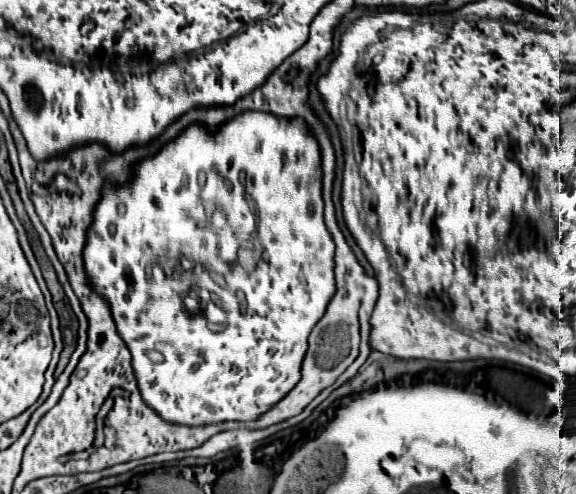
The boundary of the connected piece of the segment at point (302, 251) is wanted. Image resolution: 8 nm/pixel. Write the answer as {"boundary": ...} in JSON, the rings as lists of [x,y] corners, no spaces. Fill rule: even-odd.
{"boundary":[[[247,111],[247,113],[239,115],[237,119],[233,119],[231,123],[221,125],[219,131],[215,131],[215,133],[209,133],[209,131],[203,129],[201,125],[193,125],[191,129],[185,129],[177,139],[173,139],[171,143],[167,143],[157,155],[147,157],[145,161],[137,163],[137,165],[135,165],[135,177],[133,177],[133,181],[131,181],[129,185],[125,185],[125,187],[105,185],[105,187],[103,187],[103,197],[101,197],[101,201],[97,203],[95,211],[93,211],[93,219],[95,219],[95,221],[93,221],[93,225],[89,227],[87,245],[85,245],[85,251],[83,251],[87,275],[89,275],[89,279],[91,279],[93,289],[95,289],[99,295],[103,295],[103,297],[109,301],[109,305],[111,305],[111,313],[113,313],[113,321],[115,321],[115,325],[117,325],[117,331],[119,331],[119,335],[123,337],[123,341],[127,343],[127,347],[129,347],[129,351],[131,351],[131,355],[133,355],[133,369],[135,369],[135,377],[137,377],[137,381],[139,381],[139,389],[141,389],[141,395],[143,395],[145,403],[147,403],[151,409],[155,409],[165,421],[179,423],[179,425],[207,425],[207,423],[219,423],[219,421],[233,419],[233,421],[243,421],[243,423],[245,423],[245,421],[257,419],[261,413],[265,413],[267,409],[271,409],[279,399],[283,399],[283,397],[293,389],[293,385],[301,379],[301,361],[303,361],[305,351],[307,351],[307,337],[309,337],[311,329],[315,327],[315,323],[323,317],[323,313],[325,313],[325,309],[327,309],[327,303],[331,301],[331,297],[333,297],[333,293],[335,293],[335,279],[333,279],[335,243],[333,243],[333,239],[331,239],[331,235],[329,235],[329,231],[327,231],[327,227],[325,227],[325,223],[323,223],[321,153],[319,153],[317,141],[313,139],[313,135],[309,133],[309,129],[305,127],[305,123],[303,123],[301,119],[279,119],[279,117],[271,115],[271,113]],[[229,229],[251,229],[251,231],[255,231],[255,237],[257,237],[257,241],[259,241],[257,247],[261,247],[261,249],[257,251],[257,253],[259,253],[259,263],[257,263],[257,269],[255,269],[253,273],[245,273],[245,267],[243,267],[241,263],[233,263],[233,239],[235,239],[235,245],[239,245],[239,241],[237,241],[237,235],[231,237],[231,231],[229,231]],[[175,239],[187,239],[187,243],[189,243],[187,249],[189,249],[189,251],[197,251],[197,257],[199,257],[199,259],[203,257],[201,265],[187,265],[187,263],[181,263],[181,265],[179,265],[179,271],[173,271],[171,275],[165,275],[165,273],[153,273],[153,275],[149,275],[149,269],[155,267],[155,247],[165,247],[167,241],[171,241],[171,245],[173,245]]]}

